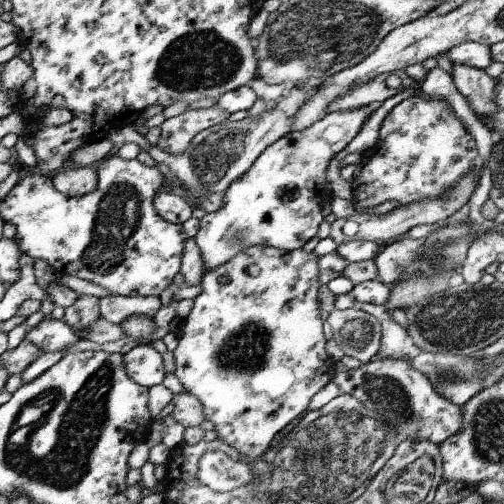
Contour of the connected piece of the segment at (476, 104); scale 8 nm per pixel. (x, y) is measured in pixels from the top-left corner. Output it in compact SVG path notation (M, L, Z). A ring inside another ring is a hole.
M451 65L450 75L455 88L466 98L473 112L489 116L499 110L493 102L494 79L483 70L467 65Z

